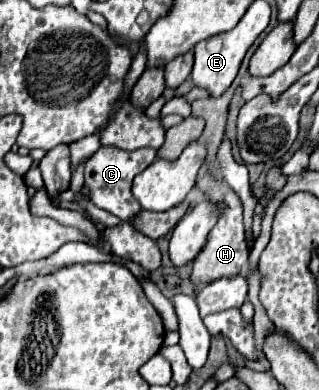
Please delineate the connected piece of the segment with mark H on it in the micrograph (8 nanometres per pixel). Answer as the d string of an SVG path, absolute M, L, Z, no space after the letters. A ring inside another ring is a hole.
M202 176L202 178L198 178L196 186L206 194L206 198L212 198L214 202L224 200L226 212L220 216L218 224L208 234L208 242L204 244L204 250L192 260L190 280L194 284L210 284L212 280L218 280L218 278L234 278L236 274L242 272L242 268L248 262L248 248L244 242L244 224L242 224L242 202L238 200L238 196L230 190L230 186L222 178L216 180L212 176Z

